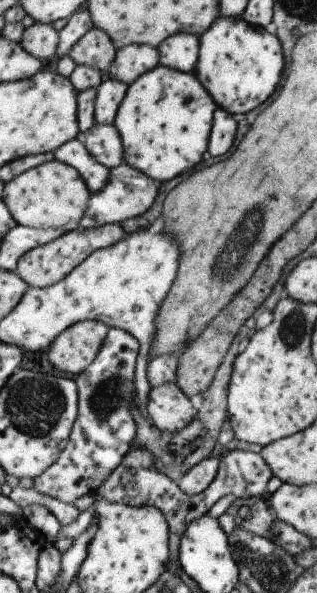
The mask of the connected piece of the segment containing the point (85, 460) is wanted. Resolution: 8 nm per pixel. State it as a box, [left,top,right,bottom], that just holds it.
[32,327,139,505]

